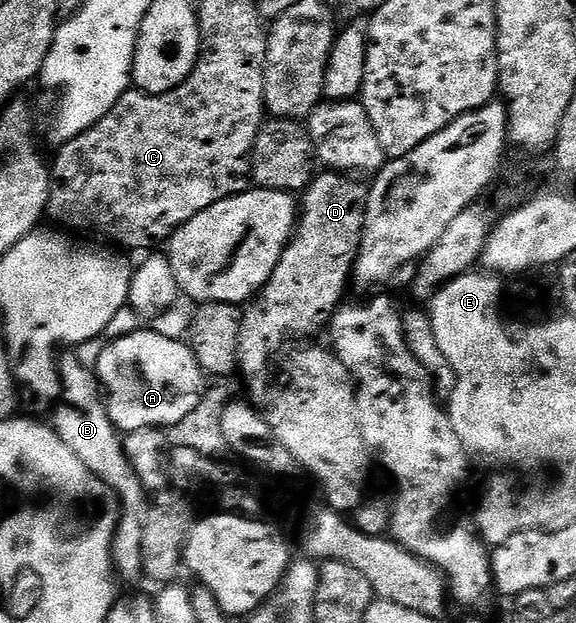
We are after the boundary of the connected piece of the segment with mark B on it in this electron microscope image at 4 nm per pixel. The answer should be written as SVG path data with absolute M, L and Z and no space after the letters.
M76 355L61 356L58 361L59 388L62 390L64 405L56 413L54 428L56 434L90 467L95 477L99 477L113 494L120 496L122 516L118 521L118 528L114 538L114 565L124 577L140 577L143 570L142 543L146 516L146 490L144 484L133 471L128 457L124 454L124 442L121 434L113 425L105 394L102 392L100 378L93 370L82 367Z

